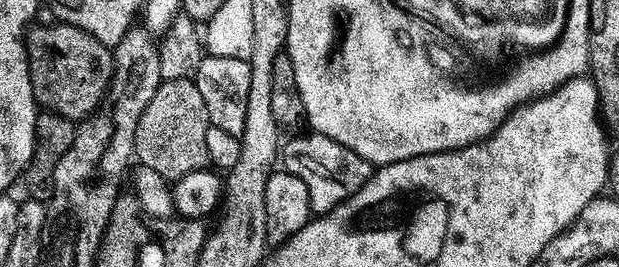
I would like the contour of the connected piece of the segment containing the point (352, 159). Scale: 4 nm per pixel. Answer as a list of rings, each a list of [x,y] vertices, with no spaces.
[[[305,132],[299,138],[283,145],[280,150],[280,162],[285,173],[300,176],[304,184],[308,184],[310,208],[315,215],[321,216],[334,210],[348,200],[358,189],[370,179],[371,163],[365,162],[356,152],[352,152],[344,144],[332,140],[323,134]]]

